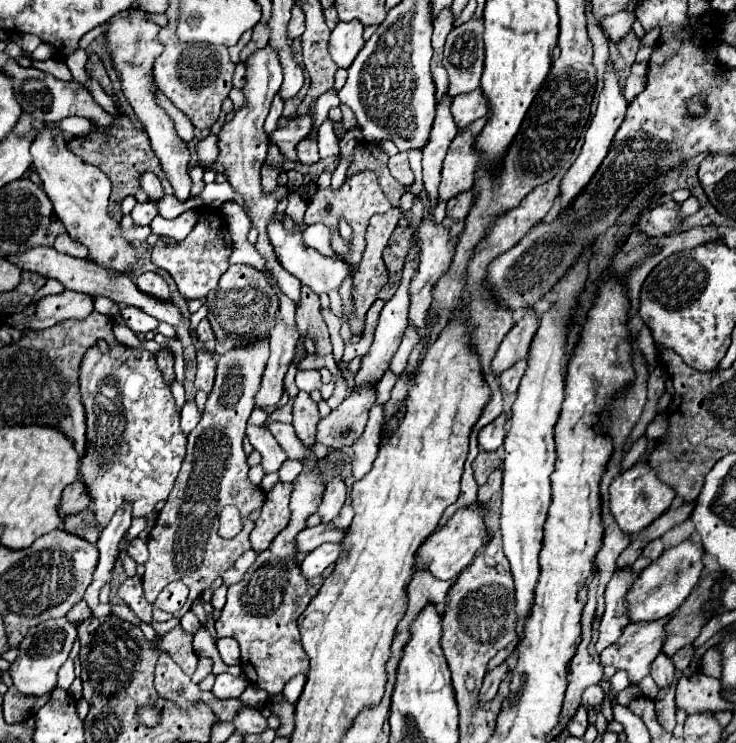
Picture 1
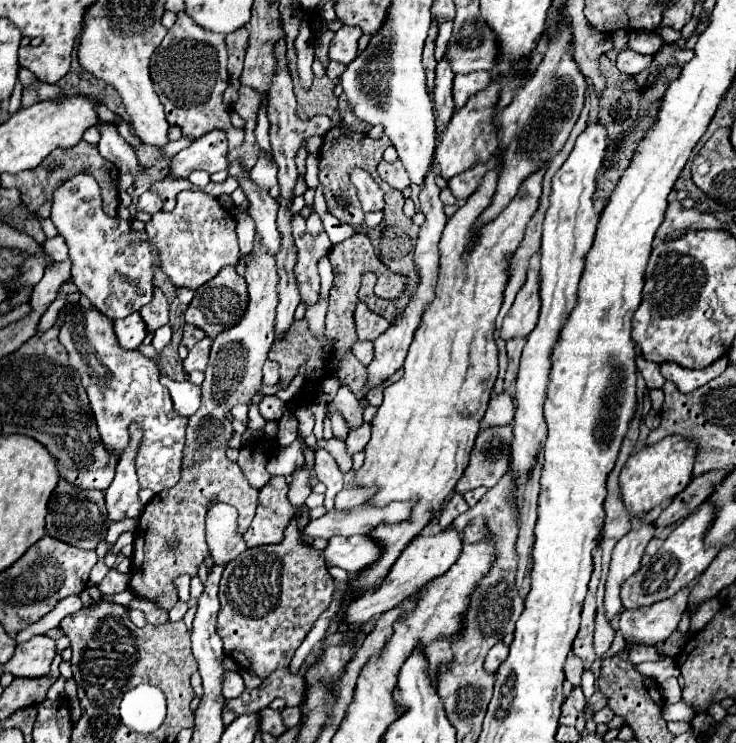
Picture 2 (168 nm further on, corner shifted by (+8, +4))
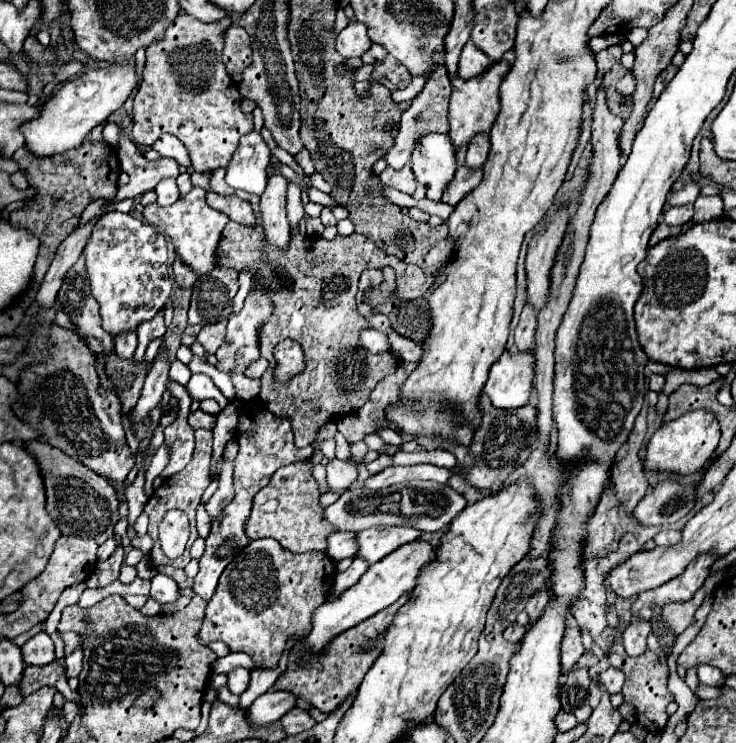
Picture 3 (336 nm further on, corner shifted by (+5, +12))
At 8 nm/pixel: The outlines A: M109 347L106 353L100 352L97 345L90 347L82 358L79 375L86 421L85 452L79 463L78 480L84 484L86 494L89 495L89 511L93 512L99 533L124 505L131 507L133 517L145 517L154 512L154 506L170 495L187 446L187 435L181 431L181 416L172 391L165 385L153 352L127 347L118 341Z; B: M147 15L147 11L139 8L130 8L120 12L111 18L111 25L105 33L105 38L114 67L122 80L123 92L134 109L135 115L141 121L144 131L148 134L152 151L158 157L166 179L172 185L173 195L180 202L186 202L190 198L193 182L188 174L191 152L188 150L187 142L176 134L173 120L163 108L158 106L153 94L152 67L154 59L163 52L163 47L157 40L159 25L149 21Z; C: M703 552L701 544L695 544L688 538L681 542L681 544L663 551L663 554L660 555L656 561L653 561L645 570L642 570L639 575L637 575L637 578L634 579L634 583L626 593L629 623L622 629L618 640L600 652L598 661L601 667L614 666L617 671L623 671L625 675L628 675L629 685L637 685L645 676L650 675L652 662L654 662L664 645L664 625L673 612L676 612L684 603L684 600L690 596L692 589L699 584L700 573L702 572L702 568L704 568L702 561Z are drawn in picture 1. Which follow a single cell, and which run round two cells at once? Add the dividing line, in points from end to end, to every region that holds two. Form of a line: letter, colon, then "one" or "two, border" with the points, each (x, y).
A: one
B: one
C: two, border (668, 617), (649, 622), (629, 623)

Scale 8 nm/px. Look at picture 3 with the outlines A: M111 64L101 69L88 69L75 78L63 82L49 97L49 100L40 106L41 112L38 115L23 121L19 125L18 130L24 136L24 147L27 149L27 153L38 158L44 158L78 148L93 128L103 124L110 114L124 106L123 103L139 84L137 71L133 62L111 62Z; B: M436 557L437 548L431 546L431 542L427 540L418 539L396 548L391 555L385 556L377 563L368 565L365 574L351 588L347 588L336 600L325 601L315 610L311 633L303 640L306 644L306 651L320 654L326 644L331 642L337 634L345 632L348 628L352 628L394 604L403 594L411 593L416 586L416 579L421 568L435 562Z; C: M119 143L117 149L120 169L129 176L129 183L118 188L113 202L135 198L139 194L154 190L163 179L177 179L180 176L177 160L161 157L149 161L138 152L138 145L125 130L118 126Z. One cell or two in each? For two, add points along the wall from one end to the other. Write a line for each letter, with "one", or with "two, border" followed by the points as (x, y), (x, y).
A: one
B: one
C: one

